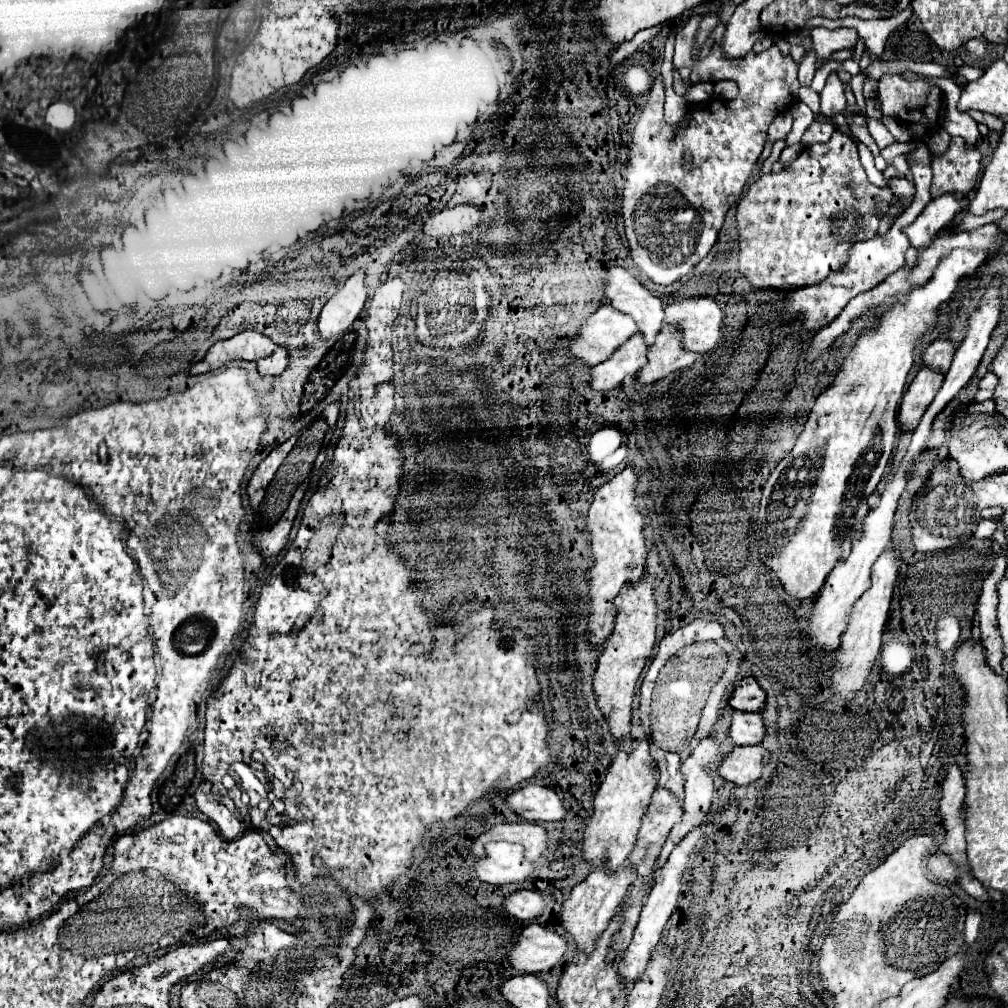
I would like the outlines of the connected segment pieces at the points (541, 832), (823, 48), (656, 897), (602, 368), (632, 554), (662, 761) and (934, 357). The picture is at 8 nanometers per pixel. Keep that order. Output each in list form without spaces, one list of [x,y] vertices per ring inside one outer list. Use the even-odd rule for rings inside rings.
[[[516,822],[516,824],[498,824],[492,826],[488,832],[484,832],[476,844],[474,844],[474,854],[484,856],[484,844],[490,840],[508,840],[508,842],[518,842],[526,848],[524,858],[526,860],[540,860],[548,852],[548,832],[540,824],[530,824],[530,822]]]
[[[814,28],[812,30],[812,46],[818,58],[830,58],[834,52],[844,48],[854,48],[858,42],[858,34],[852,28]]]
[[[696,826],[696,828],[672,850],[668,862],[656,872],[656,884],[652,886],[652,890],[650,890],[650,894],[648,894],[648,900],[646,900],[646,904],[644,904],[644,908],[642,908],[642,914],[640,914],[640,922],[638,922],[638,926],[636,926],[636,930],[634,930],[634,938],[632,938],[630,946],[626,948],[626,956],[624,956],[622,964],[620,964],[620,974],[624,976],[624,980],[634,982],[634,980],[638,980],[638,978],[644,974],[646,964],[648,964],[648,960],[650,960],[650,952],[652,952],[652,948],[658,944],[660,934],[662,934],[664,924],[668,922],[670,914],[676,910],[678,898],[680,898],[680,894],[682,894],[682,890],[684,890],[682,884],[684,884],[684,874],[686,874],[688,864],[690,864],[690,856],[692,856],[692,852],[696,850],[696,846],[700,844],[702,838],[704,838],[702,826]]]
[[[642,334],[632,336],[608,360],[604,360],[592,370],[592,380],[590,380],[592,388],[610,390],[620,386],[628,374],[636,374],[648,362],[646,358],[648,350],[650,346],[646,344]]]
[[[624,468],[610,482],[598,488],[594,494],[594,502],[588,512],[590,530],[590,546],[594,552],[594,566],[590,570],[590,642],[594,646],[602,646],[606,638],[612,634],[616,608],[614,598],[620,594],[626,582],[638,582],[644,576],[644,564],[648,558],[644,524],[646,516],[638,510],[636,504],[636,486],[640,484],[640,474],[636,468]],[[616,498],[616,500],[612,500]]]
[[[650,744],[650,752],[660,766],[658,784],[672,790],[676,796],[682,798],[682,794],[684,794],[684,774],[682,774],[682,768],[680,768],[682,766],[682,754],[664,752],[660,756],[660,748],[656,748],[656,744]]]
[[[938,338],[936,344],[930,344],[922,356],[924,364],[930,366],[930,368],[936,368],[940,370],[942,374],[948,370],[952,358],[954,358],[954,352],[956,352],[956,342],[954,340],[948,340],[948,338]]]

